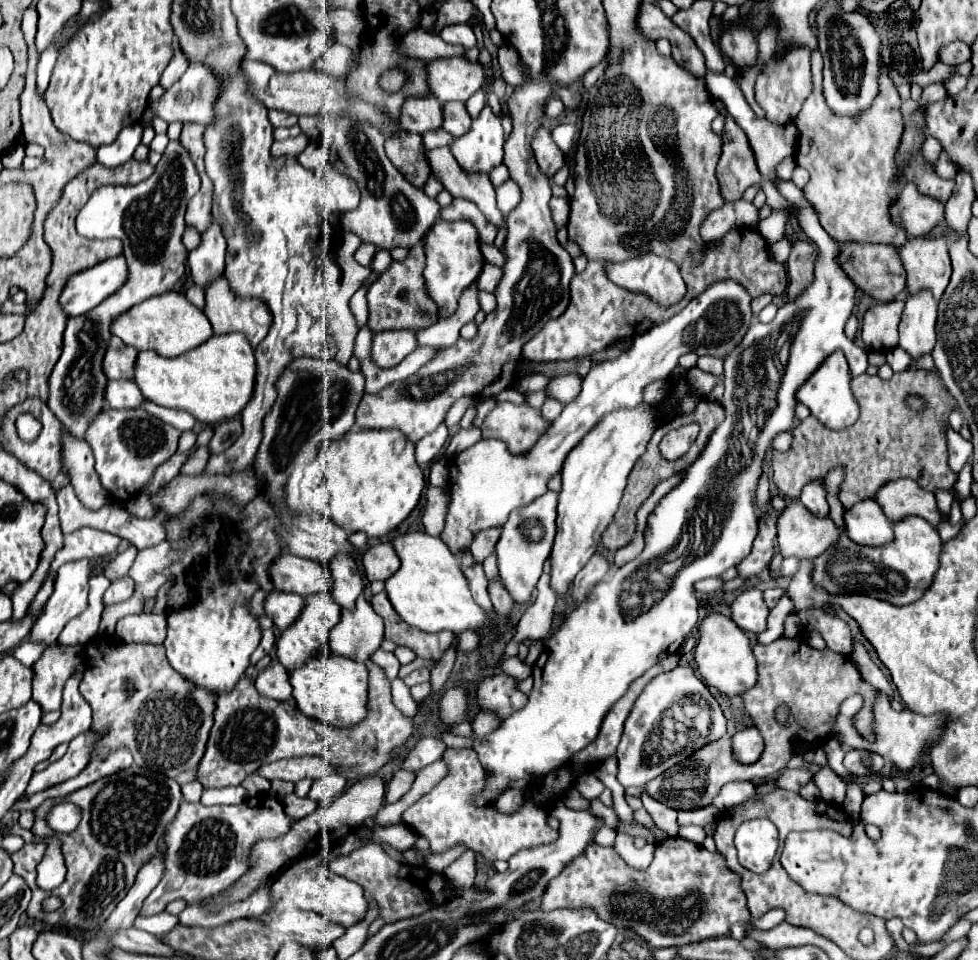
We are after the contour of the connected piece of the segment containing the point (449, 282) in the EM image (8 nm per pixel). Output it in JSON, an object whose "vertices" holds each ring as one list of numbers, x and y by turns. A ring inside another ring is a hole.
{"vertices":[[436,221,432,229,424,237,426,241,426,267,424,267,424,277,426,277,426,287,428,295,436,301,440,307,440,317,448,317,456,311,458,299,462,291,472,285,484,265,484,257,480,253,480,239,478,231,472,223,468,221]]}

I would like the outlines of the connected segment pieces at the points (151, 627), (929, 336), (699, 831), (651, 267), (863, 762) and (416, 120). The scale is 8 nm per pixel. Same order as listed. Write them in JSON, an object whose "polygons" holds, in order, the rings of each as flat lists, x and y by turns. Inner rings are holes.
{"polygons":[[[126,615,116,623,116,635,132,643,162,643,166,615]],[[930,291,910,295,906,301,898,333,900,347,912,357,912,363,918,361,922,355,932,353,936,345,936,311,938,307]],[[690,825,688,827,680,827,678,837,686,839,686,841,696,841,696,843,702,843,702,841,704,841,704,837,706,837,706,833,704,833,704,829,702,829,702,827]],[[646,253,634,259,626,259,626,261,606,261,604,263,608,279,628,291,646,291,646,295,652,295,658,303,676,303,682,299,684,295,684,281,680,275,678,265,668,259,668,257,660,257,654,253]],[[848,751,844,765,854,777,868,777,868,775,878,775,882,771,884,759,870,751]],[[428,95,424,99,408,99,402,109,400,127,410,133,426,133,442,127,442,105,436,97]]]}

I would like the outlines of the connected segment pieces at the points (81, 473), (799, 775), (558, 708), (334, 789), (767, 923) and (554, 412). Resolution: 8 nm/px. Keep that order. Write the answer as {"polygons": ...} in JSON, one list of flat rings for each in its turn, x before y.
{"polygons":[[[66,431,62,433,62,445,64,445,64,467,72,479,72,487,76,491,76,497,86,509,100,509,108,503,112,503,112,497,108,491,104,491,100,477,94,469,94,455,88,443,72,439]],[[804,767,800,769,784,769,778,777,776,783,780,789,788,789,788,791,798,791,802,785,806,785,812,779,812,773]],[[706,69,704,79,706,79,708,91,712,91,712,97,718,97,722,103,726,103,728,113,746,133,762,177,770,179,774,187,780,191,780,195,796,207,802,231,818,247,818,257,814,263,814,279,794,301,788,301,778,309,770,327,762,323,754,323,748,335,744,335,740,347,736,347,736,351,732,351,732,355,724,359,724,387,726,387,724,399,722,399,722,407,726,409,724,423,716,427,716,431,712,433,712,439,708,441,708,447,686,469,682,483,676,489,672,489,650,513,648,525,644,531,646,547,642,555,634,559,632,563,620,569,614,569,606,581,596,585,590,591,588,599,578,609,574,609,564,619,560,629,546,641,544,653,532,665,534,687,528,695,528,703,522,709,514,711,508,719,504,719,502,725,486,737,476,737,470,723,448,727,450,733,470,737,474,741,472,749,478,753,478,759,486,771,484,787,474,799,476,807,486,807,494,803,504,791,510,789,510,783,518,779,530,781,538,773,546,775,558,767,564,767,572,759,574,753,582,751,586,745,590,745,598,737,598,731,600,731,600,725,606,713,620,699,620,695,628,691,630,683,642,677,662,655,670,651,676,653,680,649,682,641,692,633,698,621,698,605,696,605,692,585,700,579,720,577,726,569,740,563,740,559,744,559,748,551,752,549,752,543,758,531,752,491,758,485,758,477,762,473,766,453,772,449,772,439,780,431,788,431,792,427,794,407,796,407,796,397,794,397,796,389,836,349,844,351,852,377,862,375,868,367,868,353,860,349,854,341,846,339,844,335,844,325,850,319,852,309,856,305,858,287,838,263,842,245,834,241,818,225,816,213,812,211,812,205,806,203,802,191,794,183,780,181,776,177,776,165,786,155,792,155,796,151,796,143,798,143,796,125,794,123,776,125,766,119,758,119,756,113,746,103,744,95,740,93,736,81,732,77,726,77,724,73,714,73]],[[324,775,322,779,316,779,308,797,318,801,318,803,330,803,332,799,336,799,336,795,340,795,346,787,346,779,340,775]],[[772,909,772,911,768,911,762,919,758,919,758,921,754,921,752,925,758,929,758,931,768,931,768,929,774,929,776,925,780,925,784,921,784,911,780,911,780,909]],[[546,399,544,405,542,405,542,415,544,415,546,421,552,423,552,421,562,413,562,409,564,409,564,405,558,403,556,399]]]}

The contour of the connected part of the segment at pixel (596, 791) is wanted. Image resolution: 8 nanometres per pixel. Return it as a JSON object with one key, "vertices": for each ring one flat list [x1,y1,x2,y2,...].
{"vertices":[[588,773,588,775,582,775,580,779,576,779,574,787,576,787,576,789,578,789,578,791,588,799,588,801,598,799,600,793,604,791,604,785,596,779,594,773]]}

